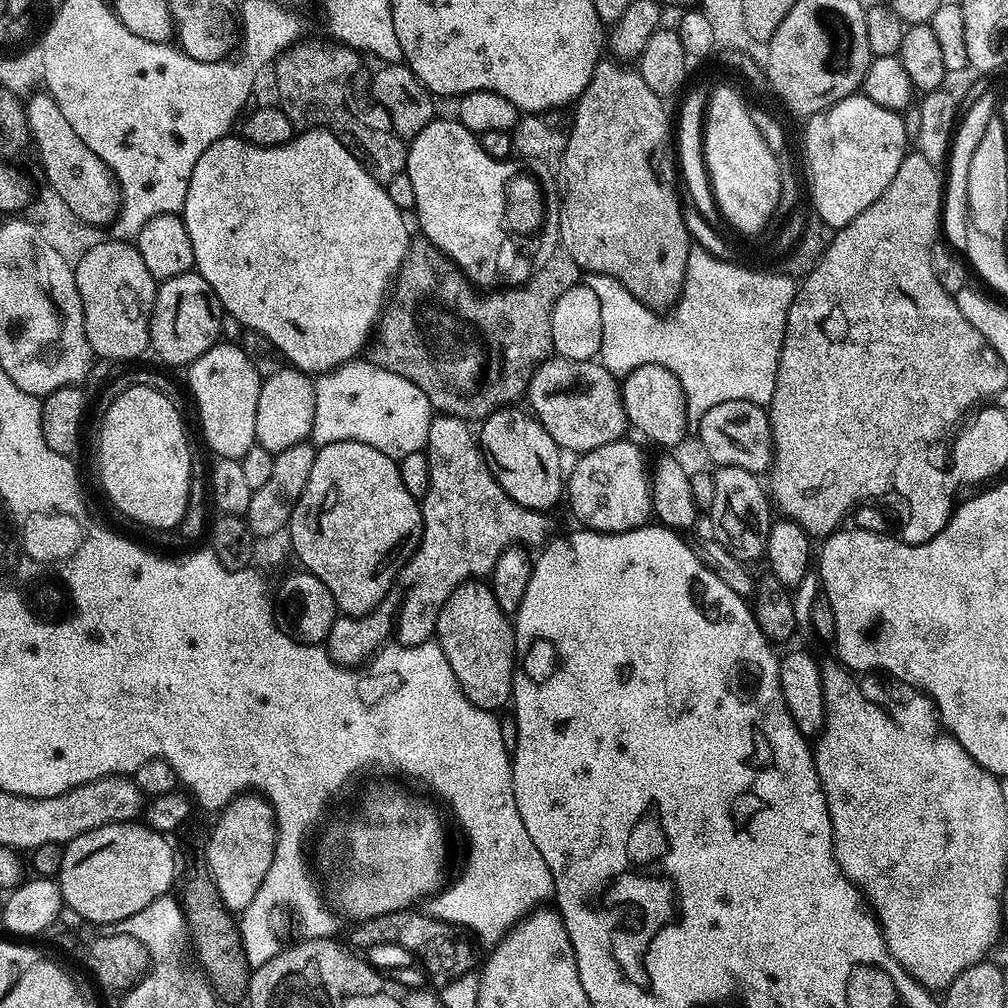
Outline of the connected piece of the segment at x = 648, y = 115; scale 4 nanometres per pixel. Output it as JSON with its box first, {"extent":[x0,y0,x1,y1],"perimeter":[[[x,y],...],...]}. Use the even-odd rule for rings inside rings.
{"extent":[558,58,690,310],"perimeter":[[[616,58],[600,59],[586,90],[580,95],[580,99],[575,101],[576,117],[573,115],[570,120],[570,131],[562,161],[562,167],[564,167],[564,176],[562,172],[564,200],[562,196],[562,203],[558,208],[558,230],[562,234],[564,251],[570,254],[572,261],[580,267],[581,273],[606,274],[610,278],[622,282],[622,286],[626,286],[626,290],[630,290],[630,294],[634,294],[634,298],[638,298],[654,310],[662,310],[665,309],[662,307],[666,304],[670,306],[679,300],[680,291],[684,288],[686,262],[688,261],[688,249],[690,247],[690,241],[688,241],[690,225],[684,220],[682,196],[680,200],[679,194],[676,193],[676,184],[678,188],[678,152],[674,147],[674,124],[673,121],[668,121],[668,112],[664,109],[665,101],[658,94],[654,94],[654,90],[650,90],[650,86],[646,86],[646,78],[642,78],[639,70],[635,67],[627,68],[624,64],[627,63]]]}

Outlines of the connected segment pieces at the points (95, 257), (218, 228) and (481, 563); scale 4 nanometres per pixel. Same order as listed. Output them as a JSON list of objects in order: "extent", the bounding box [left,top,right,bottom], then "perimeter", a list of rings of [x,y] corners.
[{"extent":[74,238,158,360],"perimeter":[[[104,238],[74,264],[86,338],[93,353],[104,360],[136,360],[150,348],[148,328],[158,282],[146,270],[135,243],[124,238]]]},{"extent":[182,128,410,374],"perimeter":[[[309,128],[293,135],[289,144],[263,148],[236,134],[224,136],[204,151],[202,158],[190,174],[190,186],[182,209],[184,225],[190,234],[190,246],[194,246],[194,268],[214,290],[220,306],[245,329],[257,332],[268,339],[269,345],[291,367],[309,374],[323,374],[355,360],[365,351],[369,343],[368,331],[377,327],[390,292],[390,285],[396,280],[400,267],[407,258],[410,235],[405,213],[394,202],[390,202],[387,187],[371,176],[354,158],[354,154],[344,145],[344,141],[330,134],[325,128]]]},{"extent":[326,415,553,666],"perimeter":[[[433,415],[426,449],[430,462],[430,486],[420,505],[424,523],[420,543],[411,549],[410,555],[396,573],[392,588],[373,612],[367,612],[365,616],[337,615],[334,626],[330,626],[326,641],[328,654],[336,663],[345,666],[363,665],[369,657],[384,647],[392,631],[396,631],[395,639],[405,646],[429,643],[435,637],[438,614],[442,606],[446,606],[446,598],[450,598],[450,594],[454,594],[458,586],[468,580],[491,577],[494,566],[508,548],[527,546],[529,549],[539,549],[549,543],[553,535],[552,524],[548,521],[549,513],[514,502],[514,498],[510,498],[510,494],[506,494],[506,490],[498,486],[484,461],[484,454],[473,429],[471,432],[468,428],[471,428],[469,421],[457,416]]]}]

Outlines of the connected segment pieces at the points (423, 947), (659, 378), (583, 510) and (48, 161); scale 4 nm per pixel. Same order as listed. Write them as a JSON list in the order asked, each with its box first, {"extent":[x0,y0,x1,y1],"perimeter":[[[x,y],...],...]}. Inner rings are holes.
[{"extent":[347,910,472,986],"perimeter":[[[414,910],[387,912],[362,920],[352,928],[354,930],[349,934],[347,943],[349,945],[352,943],[351,947],[356,950],[380,948],[383,944],[397,944],[421,960],[419,963],[423,971],[436,983],[436,986],[451,984],[453,980],[467,975],[471,971],[469,968],[472,962],[472,948],[460,937],[463,935],[451,924],[439,921],[428,914],[422,916],[412,911]]]},{"extent":[622,364,689,450],"perimeter":[[[647,364],[627,373],[622,380],[622,395],[629,425],[637,428],[646,439],[665,444],[668,450],[672,450],[689,435],[686,394],[682,390],[682,382],[678,382],[676,375],[666,370],[666,366]]]},{"extent":[566,438,653,532],"perimeter":[[[621,438],[606,446],[583,453],[580,460],[566,476],[566,496],[572,502],[572,512],[581,520],[585,529],[594,532],[629,532],[635,528],[645,527],[653,515],[652,480],[648,464],[644,461],[644,452],[629,438]]]},{"extent":[26,90,120,226],"perimeter":[[[40,90],[37,96],[29,95],[26,100],[28,109],[28,135],[34,145],[34,152],[40,155],[44,176],[49,187],[58,192],[67,206],[84,223],[106,226],[116,217],[120,208],[120,183],[116,176],[78,134],[70,127],[70,122],[58,110],[58,102],[47,91]]]}]

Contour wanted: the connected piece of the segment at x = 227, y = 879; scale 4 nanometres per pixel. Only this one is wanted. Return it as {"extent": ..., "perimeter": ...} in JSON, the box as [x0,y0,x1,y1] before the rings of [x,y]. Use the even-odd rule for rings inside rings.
{"extent":[206,794,276,914],"perimeter":[[[245,794],[232,800],[215,817],[215,820],[216,825],[213,826],[212,833],[207,833],[206,836],[208,869],[212,875],[214,886],[218,886],[218,894],[222,898],[222,902],[228,907],[228,911],[239,914],[243,912],[246,906],[250,906],[254,894],[258,894],[258,886],[262,886],[262,878],[266,878],[266,870],[270,870],[270,862],[274,862],[276,816],[272,812],[272,807],[270,807],[268,801],[263,797]]]}

